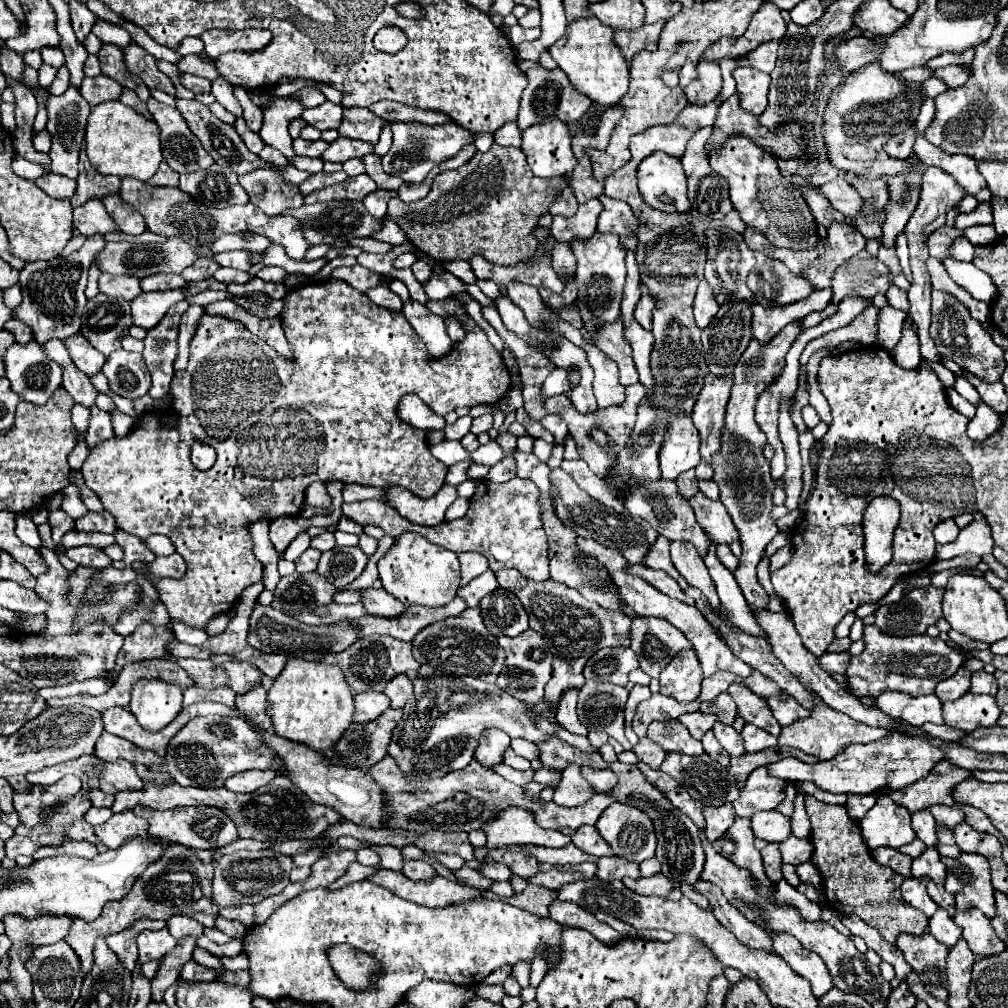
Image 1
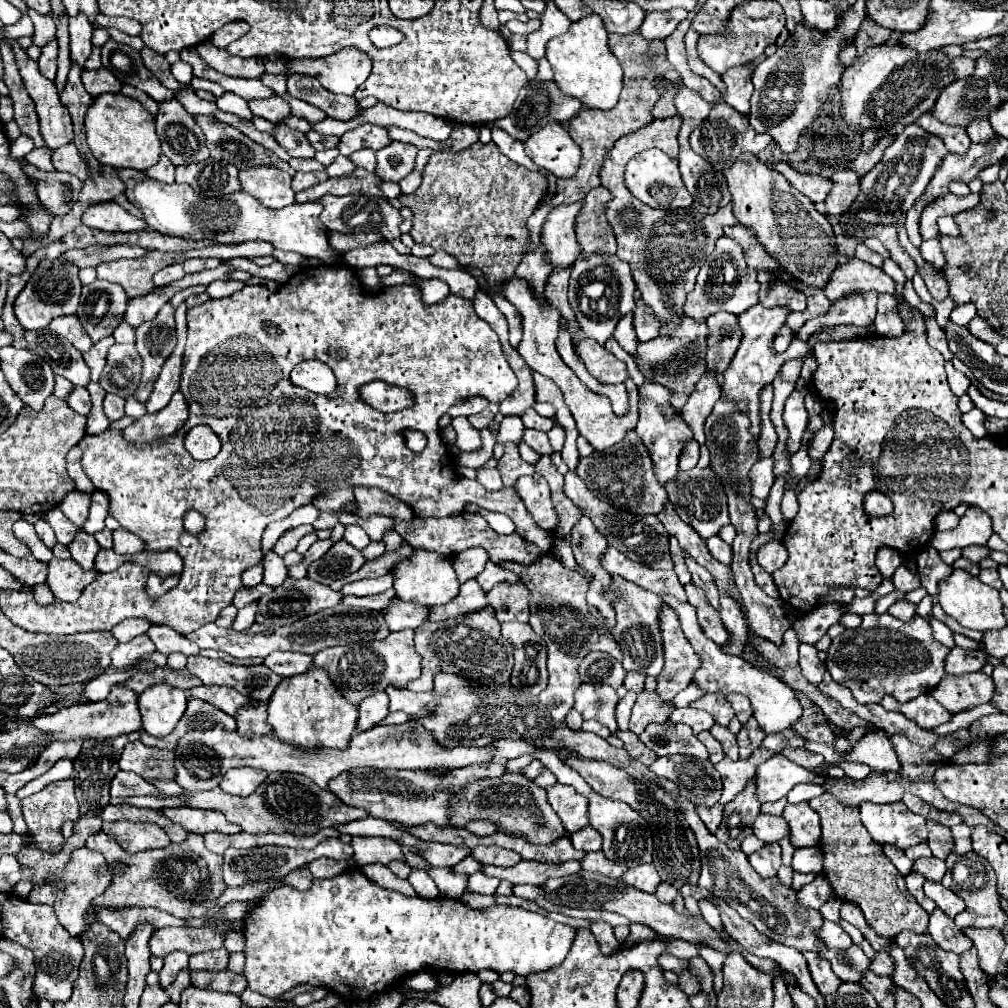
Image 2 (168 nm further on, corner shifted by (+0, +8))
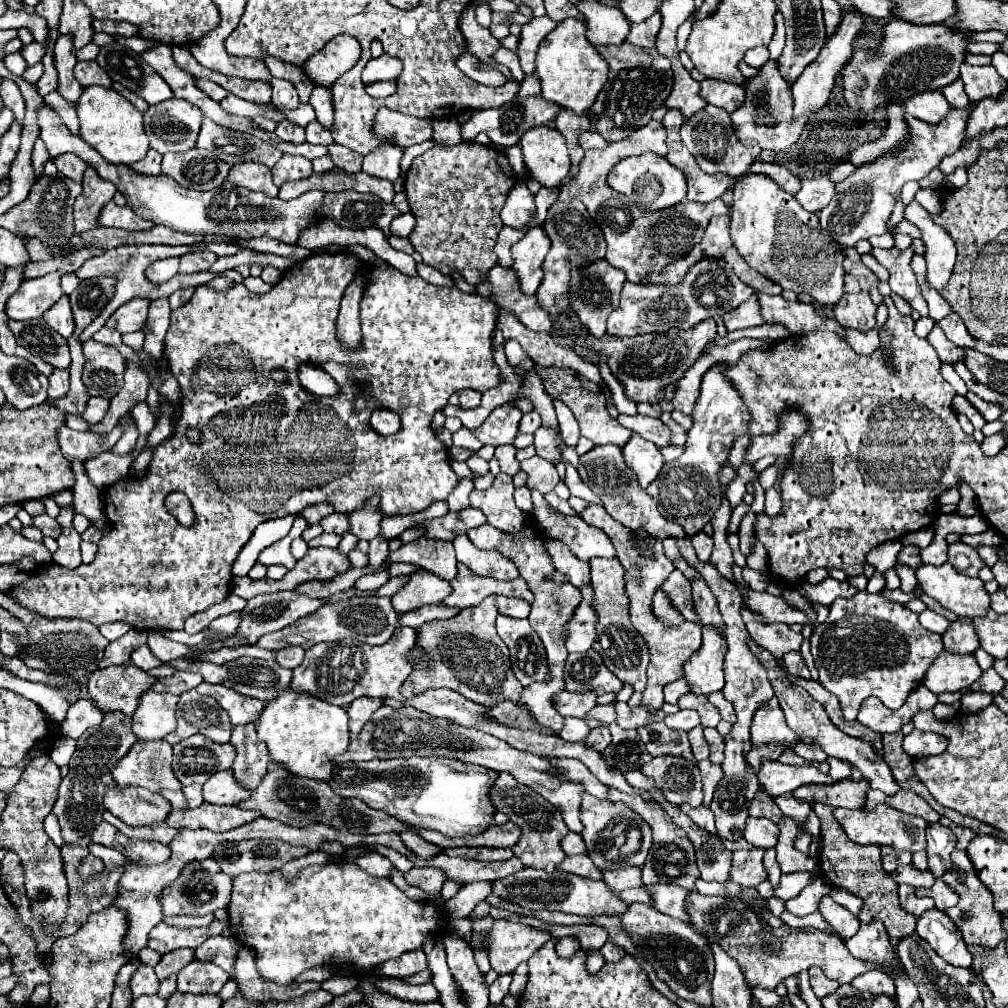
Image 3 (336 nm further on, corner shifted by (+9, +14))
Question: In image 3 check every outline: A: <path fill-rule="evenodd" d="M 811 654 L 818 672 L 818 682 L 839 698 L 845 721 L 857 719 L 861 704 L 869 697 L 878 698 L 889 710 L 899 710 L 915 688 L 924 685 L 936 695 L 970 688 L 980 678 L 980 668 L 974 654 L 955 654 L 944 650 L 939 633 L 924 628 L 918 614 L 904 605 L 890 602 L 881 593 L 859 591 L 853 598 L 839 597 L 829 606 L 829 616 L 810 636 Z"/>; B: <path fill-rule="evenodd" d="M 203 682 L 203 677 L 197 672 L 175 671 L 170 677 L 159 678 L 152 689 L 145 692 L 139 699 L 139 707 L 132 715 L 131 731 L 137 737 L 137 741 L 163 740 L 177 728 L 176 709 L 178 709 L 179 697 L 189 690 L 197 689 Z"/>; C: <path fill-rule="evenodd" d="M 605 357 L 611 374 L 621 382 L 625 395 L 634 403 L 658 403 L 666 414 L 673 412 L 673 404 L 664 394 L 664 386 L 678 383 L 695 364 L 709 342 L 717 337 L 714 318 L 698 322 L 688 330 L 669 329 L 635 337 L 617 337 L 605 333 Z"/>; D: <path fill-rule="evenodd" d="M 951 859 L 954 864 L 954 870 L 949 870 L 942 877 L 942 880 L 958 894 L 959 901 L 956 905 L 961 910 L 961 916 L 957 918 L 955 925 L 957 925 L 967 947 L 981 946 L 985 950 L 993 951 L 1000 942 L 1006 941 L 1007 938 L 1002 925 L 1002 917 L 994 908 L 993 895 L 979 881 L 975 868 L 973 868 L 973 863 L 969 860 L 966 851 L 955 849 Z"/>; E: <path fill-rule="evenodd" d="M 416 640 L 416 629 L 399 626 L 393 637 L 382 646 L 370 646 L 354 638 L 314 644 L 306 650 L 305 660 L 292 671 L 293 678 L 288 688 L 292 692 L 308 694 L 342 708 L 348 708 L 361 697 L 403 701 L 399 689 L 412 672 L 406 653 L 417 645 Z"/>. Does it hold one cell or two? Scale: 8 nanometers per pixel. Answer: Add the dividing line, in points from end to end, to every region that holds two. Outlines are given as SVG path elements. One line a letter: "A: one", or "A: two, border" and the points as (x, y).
A: two, border (943, 649), (925, 670), (922, 684)
B: two, border (151, 689), (165, 692), (179, 696)
C: one
D: one
E: one

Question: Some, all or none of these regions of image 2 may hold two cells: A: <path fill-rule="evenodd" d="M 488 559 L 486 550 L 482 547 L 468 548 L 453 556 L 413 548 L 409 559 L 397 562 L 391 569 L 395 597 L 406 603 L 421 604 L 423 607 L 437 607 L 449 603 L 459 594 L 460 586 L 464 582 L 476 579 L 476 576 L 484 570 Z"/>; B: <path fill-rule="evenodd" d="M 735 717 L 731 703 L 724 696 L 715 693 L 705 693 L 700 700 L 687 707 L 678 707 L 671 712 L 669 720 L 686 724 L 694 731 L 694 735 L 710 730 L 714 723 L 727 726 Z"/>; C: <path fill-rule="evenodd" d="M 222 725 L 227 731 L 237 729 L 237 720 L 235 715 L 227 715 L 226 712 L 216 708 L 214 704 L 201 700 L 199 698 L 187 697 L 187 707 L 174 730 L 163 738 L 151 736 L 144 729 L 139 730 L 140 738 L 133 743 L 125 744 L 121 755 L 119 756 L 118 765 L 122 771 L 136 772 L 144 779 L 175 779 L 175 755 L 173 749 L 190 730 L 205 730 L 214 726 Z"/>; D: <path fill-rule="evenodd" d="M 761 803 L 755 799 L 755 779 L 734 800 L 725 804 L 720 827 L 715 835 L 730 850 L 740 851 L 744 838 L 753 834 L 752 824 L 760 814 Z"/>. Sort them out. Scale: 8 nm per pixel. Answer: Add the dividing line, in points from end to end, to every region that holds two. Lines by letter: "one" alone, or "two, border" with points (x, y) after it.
A: two, border (451, 556), (450, 562), (453, 565), (457, 581), (460, 585)
B: two, border (689, 705), (707, 711), (715, 722)
C: two, border (139, 738), (146, 745), (172, 751)
D: one

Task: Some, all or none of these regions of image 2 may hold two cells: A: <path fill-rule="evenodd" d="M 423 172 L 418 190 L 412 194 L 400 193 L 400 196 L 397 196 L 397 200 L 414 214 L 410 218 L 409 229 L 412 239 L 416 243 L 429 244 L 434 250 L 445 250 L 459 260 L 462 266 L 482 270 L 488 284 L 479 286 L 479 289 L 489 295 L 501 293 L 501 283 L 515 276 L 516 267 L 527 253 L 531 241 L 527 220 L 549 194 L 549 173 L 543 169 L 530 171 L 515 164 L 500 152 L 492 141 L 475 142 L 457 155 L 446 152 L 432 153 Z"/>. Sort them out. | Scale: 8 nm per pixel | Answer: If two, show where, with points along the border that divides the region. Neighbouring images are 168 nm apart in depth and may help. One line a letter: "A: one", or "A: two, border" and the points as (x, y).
A: one

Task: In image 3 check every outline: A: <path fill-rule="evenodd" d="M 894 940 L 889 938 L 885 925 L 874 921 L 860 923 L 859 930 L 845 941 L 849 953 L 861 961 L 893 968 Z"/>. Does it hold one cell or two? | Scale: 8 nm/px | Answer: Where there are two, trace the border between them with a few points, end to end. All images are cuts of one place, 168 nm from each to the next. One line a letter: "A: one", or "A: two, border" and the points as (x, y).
A: one

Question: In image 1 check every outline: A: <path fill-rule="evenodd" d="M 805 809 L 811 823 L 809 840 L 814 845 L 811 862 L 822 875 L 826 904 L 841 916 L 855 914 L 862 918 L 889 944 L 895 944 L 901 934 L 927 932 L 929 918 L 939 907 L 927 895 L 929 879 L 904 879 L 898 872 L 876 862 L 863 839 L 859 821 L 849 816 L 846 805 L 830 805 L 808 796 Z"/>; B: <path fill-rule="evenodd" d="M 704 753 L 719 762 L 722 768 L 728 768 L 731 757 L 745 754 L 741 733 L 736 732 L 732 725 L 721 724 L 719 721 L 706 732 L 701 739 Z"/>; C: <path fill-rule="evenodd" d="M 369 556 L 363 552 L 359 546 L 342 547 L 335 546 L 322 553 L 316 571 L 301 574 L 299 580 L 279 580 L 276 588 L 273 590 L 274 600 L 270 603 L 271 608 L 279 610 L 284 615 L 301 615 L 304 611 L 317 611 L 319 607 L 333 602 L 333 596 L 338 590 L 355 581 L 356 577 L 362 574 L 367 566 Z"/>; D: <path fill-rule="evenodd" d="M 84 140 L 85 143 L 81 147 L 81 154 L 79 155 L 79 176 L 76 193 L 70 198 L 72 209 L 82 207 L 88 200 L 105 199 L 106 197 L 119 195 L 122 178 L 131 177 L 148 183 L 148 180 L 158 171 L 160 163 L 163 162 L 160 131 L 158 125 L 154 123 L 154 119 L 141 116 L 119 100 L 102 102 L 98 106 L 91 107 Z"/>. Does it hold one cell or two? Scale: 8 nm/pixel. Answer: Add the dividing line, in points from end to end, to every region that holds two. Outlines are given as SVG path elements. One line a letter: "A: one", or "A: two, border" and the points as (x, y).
A: two, border (904, 879), (900, 884), (900, 895), (913, 907), (921, 911), (928, 919)
B: two, border (711, 728), (714, 738), (730, 757)
C: two, border (314, 571), (322, 575), (337, 590)
D: two, border (84, 146), (89, 163), (95, 169), (103, 174), (117, 175), (121, 178)

